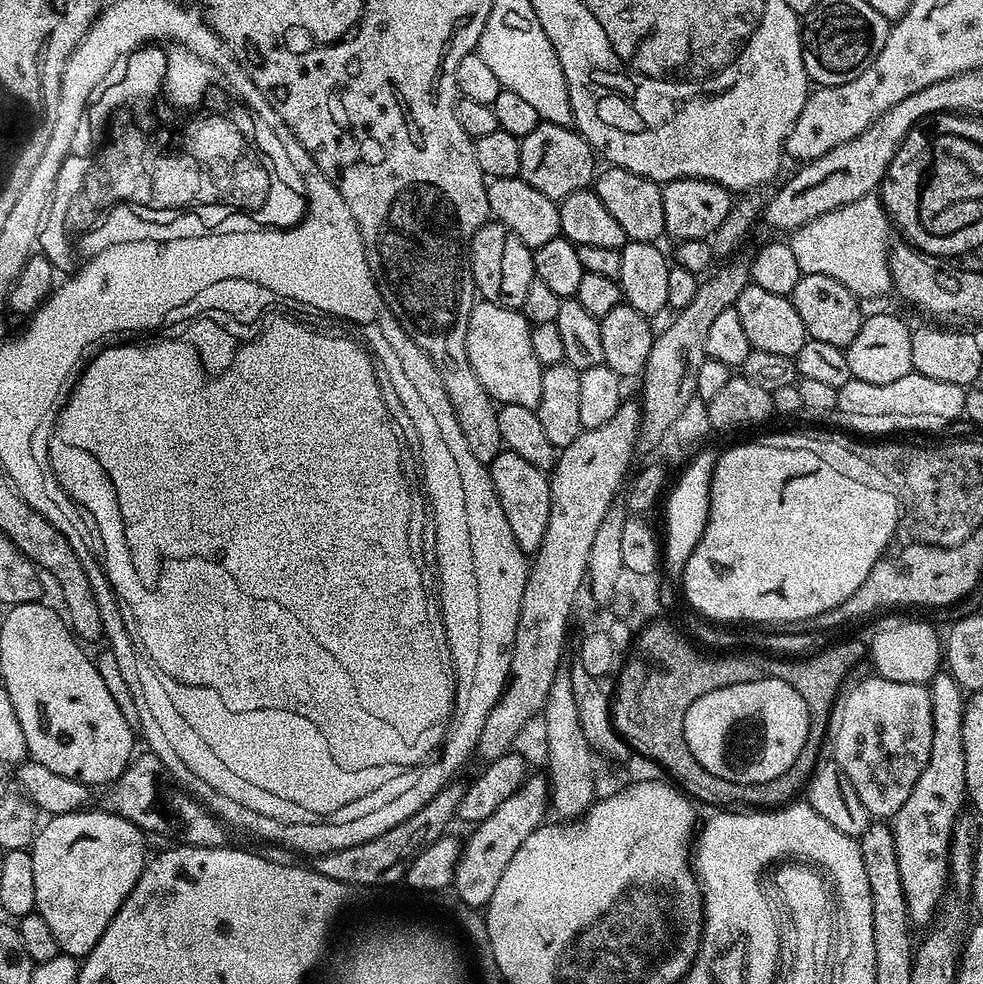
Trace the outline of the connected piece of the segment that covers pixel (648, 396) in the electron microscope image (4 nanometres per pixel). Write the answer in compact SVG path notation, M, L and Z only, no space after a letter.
M733 255L729 264L717 270L716 276L709 275L701 279L698 294L694 294L690 306L679 309L676 316L664 328L664 333L657 335L650 346L649 357L642 373L644 380L644 400L640 405L640 438L637 445L639 455L648 453L660 444L664 435L671 433L686 404L696 398L698 370L706 359L706 334L722 310L735 305L738 294L750 283L752 261L746 255Z

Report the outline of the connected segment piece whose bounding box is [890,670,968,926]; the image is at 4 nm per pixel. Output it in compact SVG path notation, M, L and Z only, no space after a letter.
M941 670L930 681L930 704L934 710L934 742L930 742L930 762L926 762L926 770L922 770L922 778L914 782L914 790L910 790L910 798L902 802L902 810L898 810L890 827L894 834L894 846L898 850L898 874L902 874L902 890L906 894L908 916L913 925L928 926L933 923L942 901L950 888L948 878L948 851L952 841L952 831L956 819L962 814L960 808L966 804L966 754L962 746L962 722L966 693L949 672Z

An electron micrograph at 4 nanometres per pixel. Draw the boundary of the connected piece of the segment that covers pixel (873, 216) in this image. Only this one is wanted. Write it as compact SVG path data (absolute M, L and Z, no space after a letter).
M873 194L858 198L858 202L850 202L846 206L842 206L838 210L830 210L830 214L822 214L818 218L814 218L814 222L806 222L806 226L797 228L791 233L790 243L794 250L794 259L797 260L801 273L803 274L826 274L830 278L834 278L838 282L842 282L842 286L846 286L846 290L850 290L857 298L865 298L864 296L884 296L887 292L893 291L892 278L890 276L890 266L888 265L888 250L890 247L890 239L888 240L888 228L890 229L890 217L884 210L883 204L880 202L879 195Z

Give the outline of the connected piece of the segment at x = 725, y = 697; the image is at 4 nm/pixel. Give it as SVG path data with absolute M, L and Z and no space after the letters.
M781 680L742 682L692 702L688 744L712 772L720 772L718 778L728 776L729 782L761 784L794 766L794 758L808 747L809 726L808 707L794 686Z

